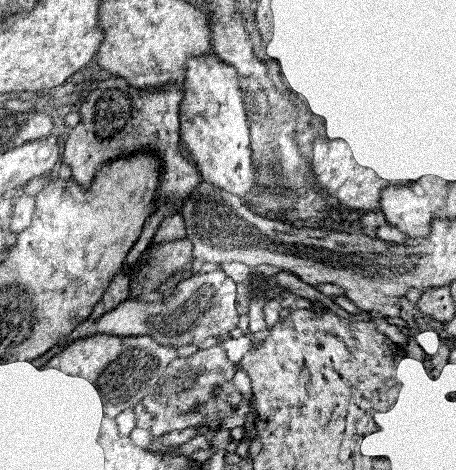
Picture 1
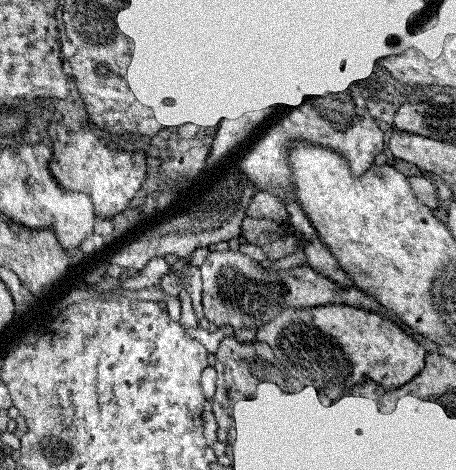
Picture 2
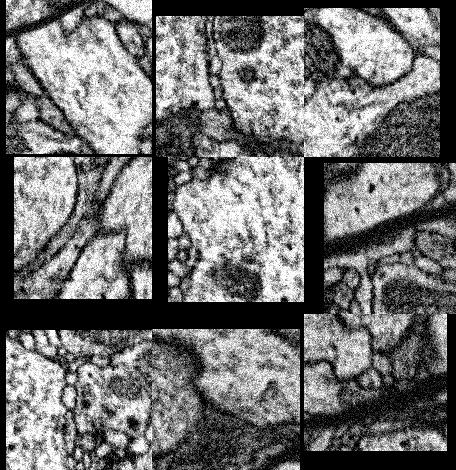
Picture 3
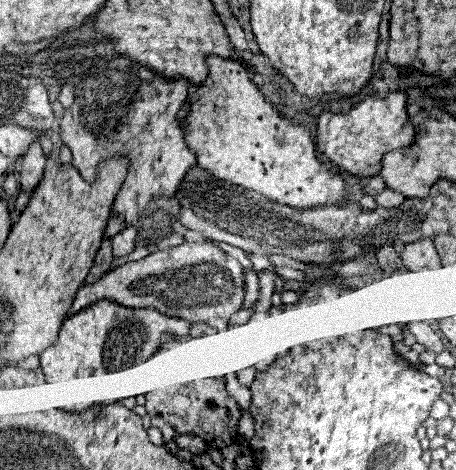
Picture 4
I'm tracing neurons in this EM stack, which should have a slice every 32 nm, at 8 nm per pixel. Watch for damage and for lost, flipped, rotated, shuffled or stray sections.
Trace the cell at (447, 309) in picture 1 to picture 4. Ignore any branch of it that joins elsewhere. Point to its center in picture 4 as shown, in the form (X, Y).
(422, 257)

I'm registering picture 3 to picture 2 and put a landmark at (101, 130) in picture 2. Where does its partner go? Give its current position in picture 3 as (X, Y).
(248, 139)

